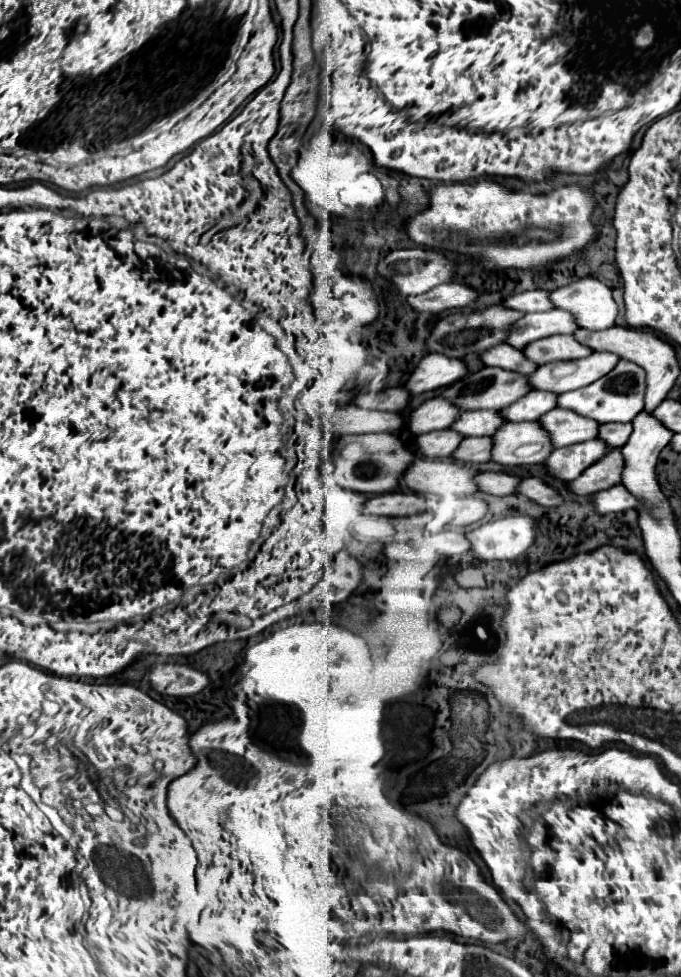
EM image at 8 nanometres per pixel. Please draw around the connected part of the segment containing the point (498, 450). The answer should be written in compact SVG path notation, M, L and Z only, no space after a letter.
M538 422L502 424L492 436L492 458L502 466L530 466L540 464L550 454L550 440Z

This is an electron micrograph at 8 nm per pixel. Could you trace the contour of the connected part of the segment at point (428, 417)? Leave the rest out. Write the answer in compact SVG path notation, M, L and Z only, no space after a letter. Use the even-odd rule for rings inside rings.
M432 398L410 412L406 428L416 436L426 434L426 432L434 432L434 430L446 430L458 418L460 412L462 412L460 408L446 404L446 400Z

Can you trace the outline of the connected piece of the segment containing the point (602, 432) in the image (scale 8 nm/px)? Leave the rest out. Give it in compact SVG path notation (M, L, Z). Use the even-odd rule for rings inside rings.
M600 424L598 440L602 440L608 448L622 448L632 432L632 424Z

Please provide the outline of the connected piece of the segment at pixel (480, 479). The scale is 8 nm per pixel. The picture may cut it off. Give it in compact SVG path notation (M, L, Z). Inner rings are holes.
M480 472L474 478L478 492L490 494L490 496L508 496L514 492L516 484L520 484L518 476L506 474L506 472Z

